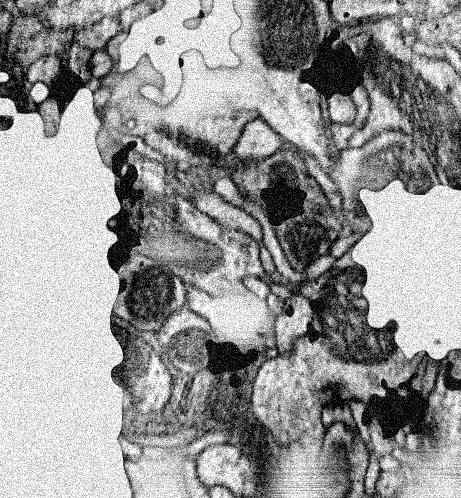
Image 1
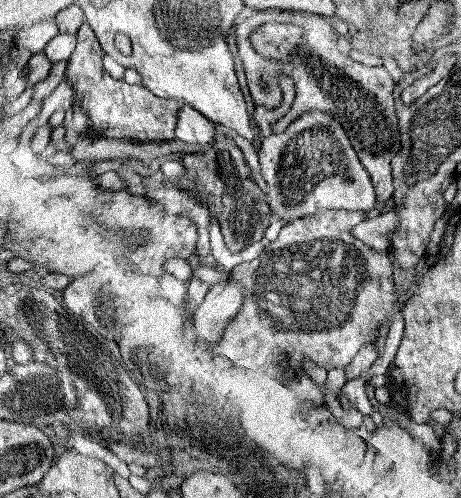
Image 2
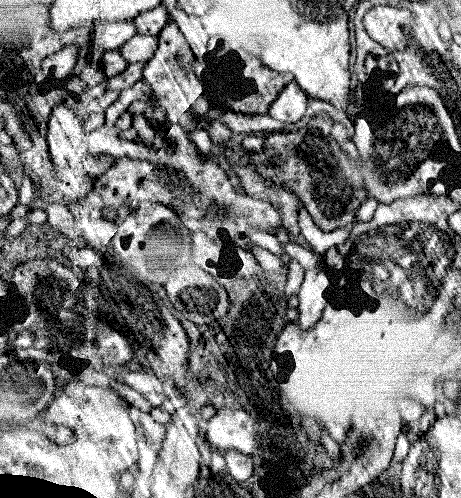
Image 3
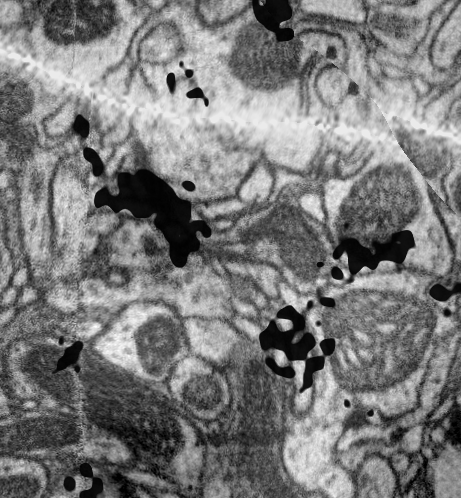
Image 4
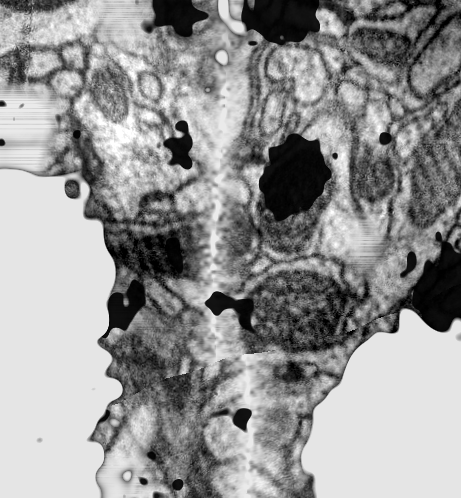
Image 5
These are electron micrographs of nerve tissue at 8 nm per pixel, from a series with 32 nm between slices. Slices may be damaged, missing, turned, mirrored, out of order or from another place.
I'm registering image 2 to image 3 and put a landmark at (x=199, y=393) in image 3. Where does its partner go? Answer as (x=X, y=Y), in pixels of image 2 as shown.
(x=168, y=461)

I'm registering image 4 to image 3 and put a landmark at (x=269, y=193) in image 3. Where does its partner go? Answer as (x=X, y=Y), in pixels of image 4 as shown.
(x=246, y=265)

